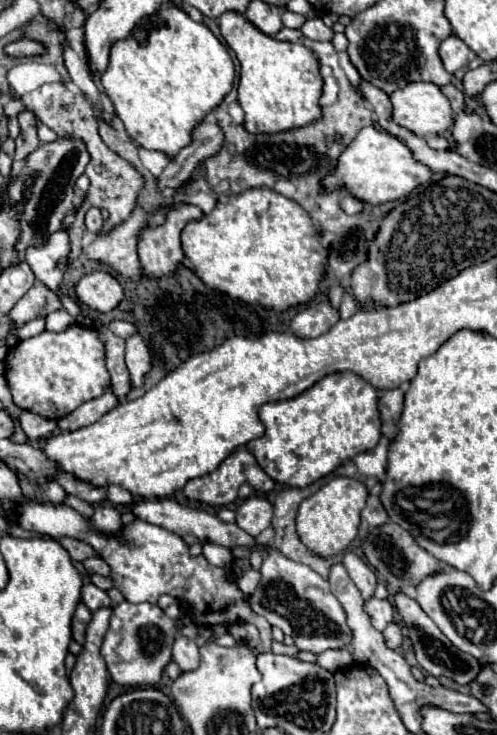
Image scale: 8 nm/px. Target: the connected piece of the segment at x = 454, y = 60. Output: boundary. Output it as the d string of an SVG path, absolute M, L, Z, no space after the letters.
M450 35L440 45L440 57L442 57L444 69L448 73L454 73L454 71L458 71L458 69L462 69L462 67L468 65L468 61L470 61L470 49L466 47L466 43L462 39L458 39L456 35Z

